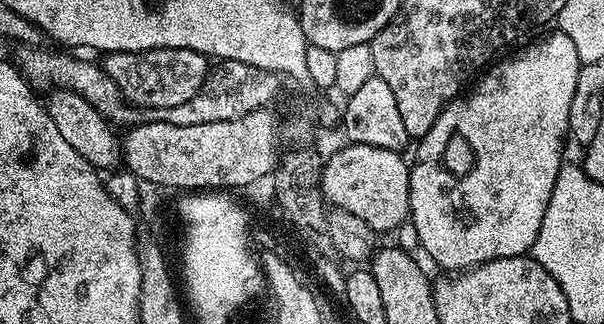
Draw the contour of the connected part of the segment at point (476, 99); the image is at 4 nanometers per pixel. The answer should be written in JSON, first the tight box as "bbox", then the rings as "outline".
{"bbox":[408,32,582,272],"outline":[[[553,32],[537,42],[529,44],[525,50],[517,49],[513,58],[505,62],[497,61],[483,71],[476,90],[469,89],[463,96],[457,96],[445,106],[444,110],[434,120],[430,132],[415,143],[416,163],[411,163],[408,179],[410,180],[410,220],[418,230],[420,250],[428,253],[444,272],[463,272],[471,267],[489,262],[495,258],[515,258],[529,253],[538,236],[538,228],[542,224],[542,216],[546,216],[546,208],[550,204],[550,196],[554,192],[554,184],[558,180],[558,172],[562,165],[560,153],[564,150],[568,121],[570,120],[570,99],[574,97],[574,87],[578,84],[578,72],[582,65],[578,50],[570,41],[570,36]]]}

